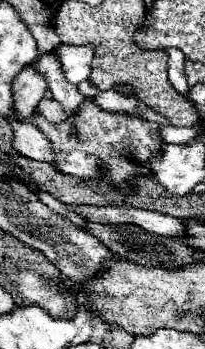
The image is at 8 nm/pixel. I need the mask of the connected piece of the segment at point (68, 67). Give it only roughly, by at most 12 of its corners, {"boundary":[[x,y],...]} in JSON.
{"boundary":[[59,45],[65,77],[89,81],[93,45]]}

